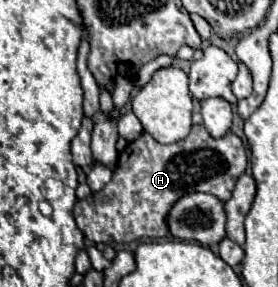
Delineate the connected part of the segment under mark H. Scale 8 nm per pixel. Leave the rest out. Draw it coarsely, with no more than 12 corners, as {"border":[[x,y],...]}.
{"border":[[233,132],[167,146],[141,134],[111,182],[75,202],[95,244],[169,234],[169,208],[227,202],[245,168]]}

